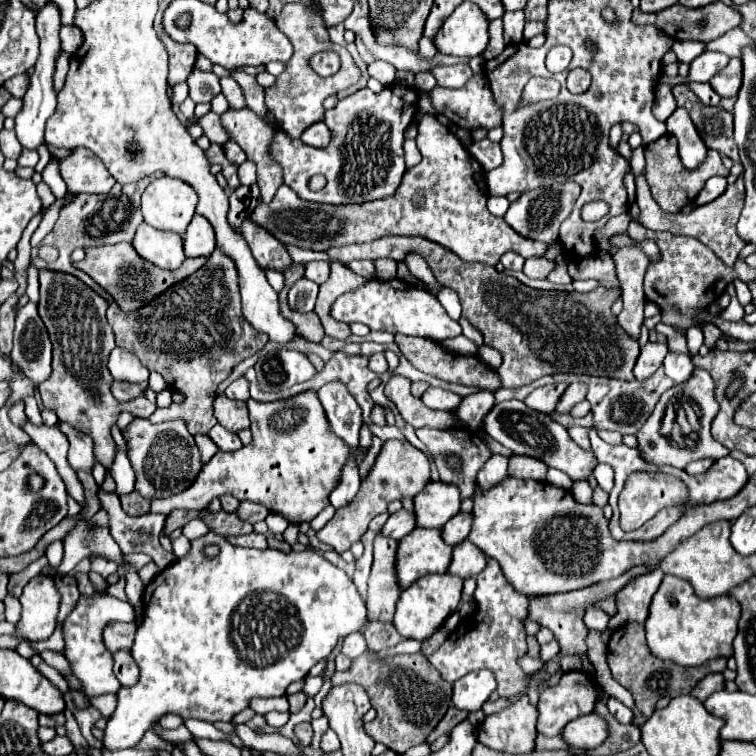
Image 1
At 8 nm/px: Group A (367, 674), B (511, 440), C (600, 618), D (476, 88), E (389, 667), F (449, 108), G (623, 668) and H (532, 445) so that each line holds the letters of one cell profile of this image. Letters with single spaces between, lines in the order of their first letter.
A E
B H
C
D F
G

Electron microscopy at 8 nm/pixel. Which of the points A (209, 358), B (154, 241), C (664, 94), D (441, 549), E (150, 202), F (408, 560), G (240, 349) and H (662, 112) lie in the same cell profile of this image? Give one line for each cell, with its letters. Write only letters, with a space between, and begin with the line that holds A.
A G
B
C H
D F
E

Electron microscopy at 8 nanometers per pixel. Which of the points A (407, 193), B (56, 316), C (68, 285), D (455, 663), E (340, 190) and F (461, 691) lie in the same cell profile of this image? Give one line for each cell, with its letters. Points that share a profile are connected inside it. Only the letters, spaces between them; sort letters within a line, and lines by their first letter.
A
B C
D
E
F

